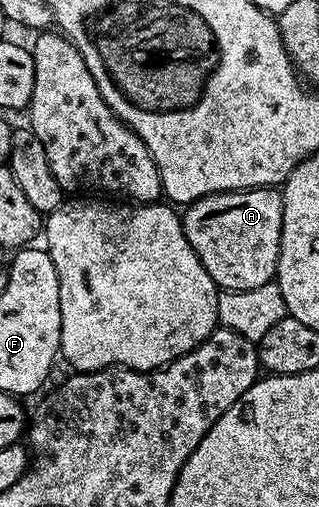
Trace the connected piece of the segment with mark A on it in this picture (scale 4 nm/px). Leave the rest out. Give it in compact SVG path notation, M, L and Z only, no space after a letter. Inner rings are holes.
M279 189L227 190L224 194L211 194L200 198L185 210L188 211L183 211L182 221L186 236L217 287L224 290L249 290L275 279L284 211L284 200Z

